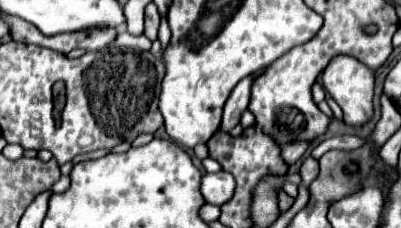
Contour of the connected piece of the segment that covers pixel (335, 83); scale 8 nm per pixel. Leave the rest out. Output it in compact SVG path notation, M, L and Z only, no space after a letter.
M337 56L323 72L323 88L343 110L343 122L363 126L373 118L373 72L351 56Z

